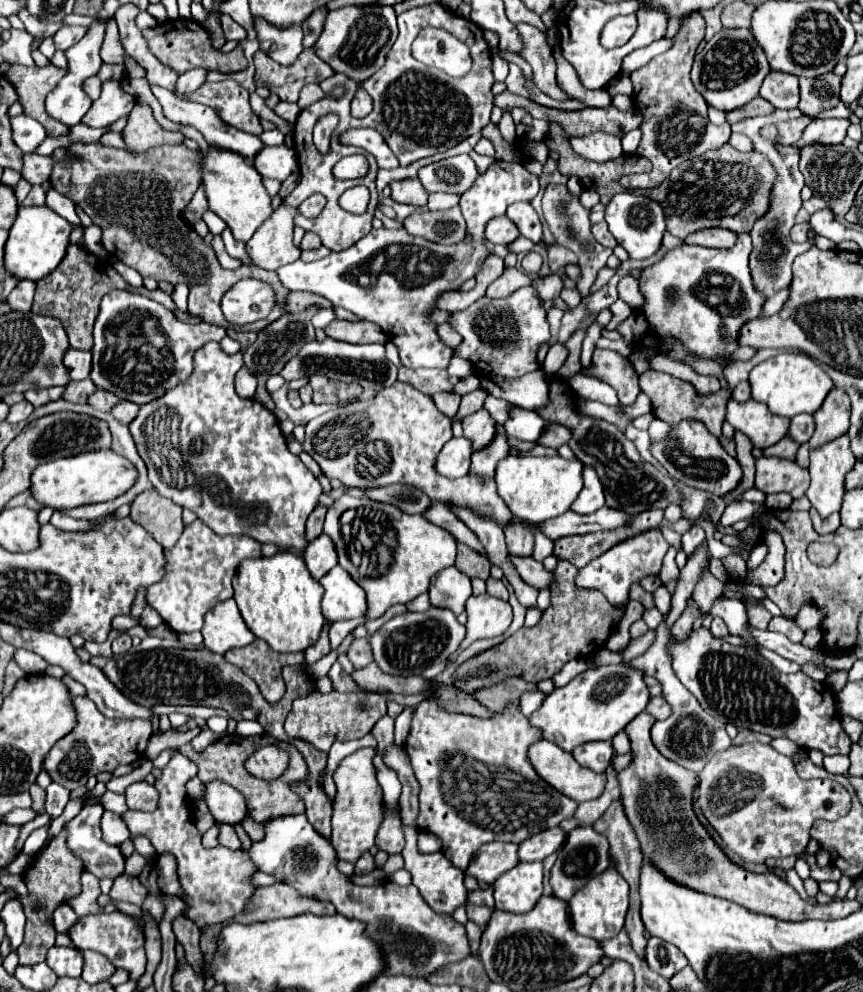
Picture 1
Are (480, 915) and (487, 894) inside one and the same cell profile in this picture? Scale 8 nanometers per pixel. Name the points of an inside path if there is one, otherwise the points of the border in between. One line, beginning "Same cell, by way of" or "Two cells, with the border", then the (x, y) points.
Two cells, with the border (466, 902), (470, 902), (470, 904), (475, 904), (478, 906), (494, 908)

